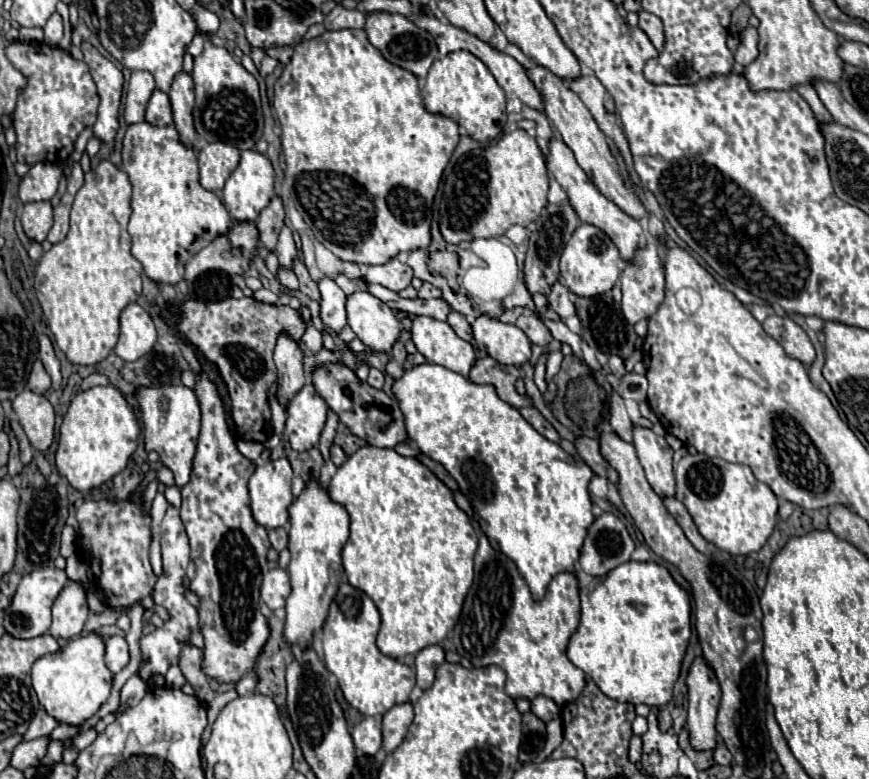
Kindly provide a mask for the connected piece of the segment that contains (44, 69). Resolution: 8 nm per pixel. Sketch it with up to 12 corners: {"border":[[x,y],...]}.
{"border":[[14,41],[18,163],[68,161],[96,121],[88,65]]}

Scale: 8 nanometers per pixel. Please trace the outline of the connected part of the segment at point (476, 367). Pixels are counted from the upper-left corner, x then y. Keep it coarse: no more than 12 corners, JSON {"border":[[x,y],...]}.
{"border":[[478,357],[468,379],[492,385],[516,409],[532,401],[514,389],[518,367]]}

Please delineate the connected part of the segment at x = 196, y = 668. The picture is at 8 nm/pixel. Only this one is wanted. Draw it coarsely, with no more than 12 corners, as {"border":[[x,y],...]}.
{"border":[[186,645],[180,665],[186,681],[202,703],[210,703],[216,691],[202,671],[204,653]]}

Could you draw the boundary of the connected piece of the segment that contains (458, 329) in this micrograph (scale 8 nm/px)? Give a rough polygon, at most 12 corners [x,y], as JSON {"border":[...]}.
{"border":[[450,311],[448,325],[460,339],[472,343],[478,351],[472,337],[472,327],[464,315]]}

